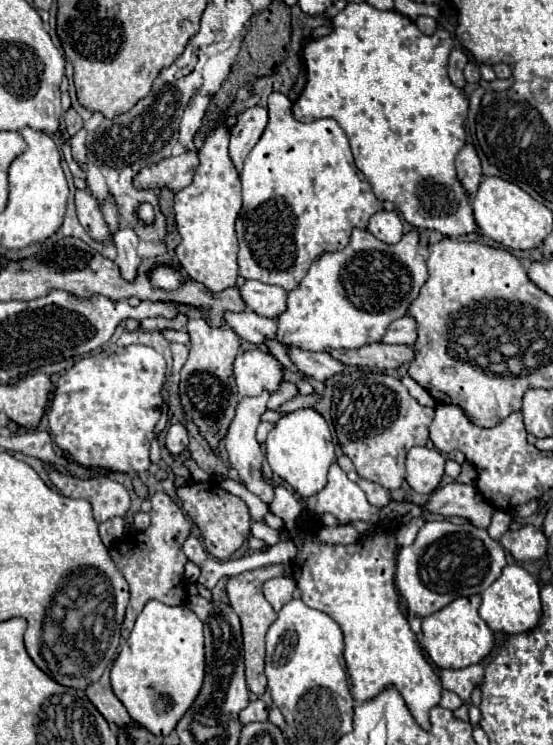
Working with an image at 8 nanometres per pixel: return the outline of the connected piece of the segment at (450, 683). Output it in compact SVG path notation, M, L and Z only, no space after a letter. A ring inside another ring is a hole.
M480 664L466 666L460 670L440 670L440 682L446 690L456 692L466 704L470 702L472 690L482 682L484 668Z

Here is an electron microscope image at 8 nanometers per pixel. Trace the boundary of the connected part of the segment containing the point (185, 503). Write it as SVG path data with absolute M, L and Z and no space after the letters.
M196 482L188 486L180 486L176 494L186 514L196 522L198 530L202 532L204 548L212 556L216 556L218 560L228 560L246 542L250 534L250 514L242 498L226 492L218 482Z

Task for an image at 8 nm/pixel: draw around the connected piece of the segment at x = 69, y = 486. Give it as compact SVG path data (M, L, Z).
M58 470L48 472L48 478L58 493L68 498L84 498L92 504L96 522L106 522L114 516L124 516L130 508L128 490L110 478L78 480Z

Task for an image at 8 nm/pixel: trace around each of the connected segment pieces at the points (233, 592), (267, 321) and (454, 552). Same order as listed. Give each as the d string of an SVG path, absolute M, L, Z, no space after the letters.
M274 564L274 566L262 566L238 576L232 576L228 580L228 596L230 596L230 604L236 610L236 614L240 616L242 622L242 636L244 636L244 663L245 676L248 682L248 688L262 696L266 690L266 676L264 676L264 636L266 630L270 628L270 624L276 620L276 612L274 608L268 604L268 600L262 594L262 584L268 578L274 576L292 576L292 568L290 564Z
M224 312L224 324L252 344L262 344L264 338L276 338L276 320L256 312Z
M446 520L426 522L414 544L398 550L396 588L412 614L426 618L462 596L482 594L506 566L504 548L488 536L484 528L470 522L452 524Z

